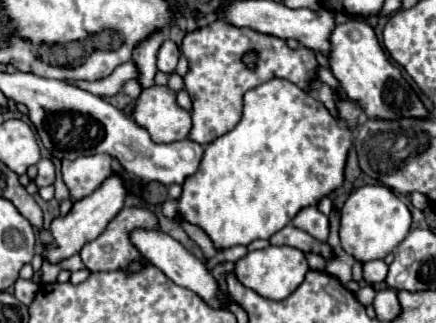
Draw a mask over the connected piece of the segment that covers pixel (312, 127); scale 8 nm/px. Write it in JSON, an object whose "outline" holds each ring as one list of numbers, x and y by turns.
{"outline":[[272,78,248,90,244,94,242,120,234,130,206,146,198,174,190,176,182,184,184,192,180,200,166,200,162,204,162,214,166,218,174,218,178,212,184,220,202,226,218,250,236,244,250,244,256,238,270,238,280,228,284,228,302,208,318,206,324,196,338,190,344,182,348,150,364,110,358,106,358,102,342,98,338,92,334,92,334,102,340,114,338,118,334,118,318,98,288,80]]}

